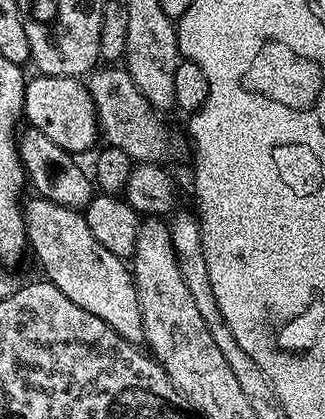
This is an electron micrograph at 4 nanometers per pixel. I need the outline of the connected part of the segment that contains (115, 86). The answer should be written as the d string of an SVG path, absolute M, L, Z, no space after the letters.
M104 65L93 70L87 76L86 86L94 101L96 120L100 123L100 135L107 146L122 149L122 153L129 155L136 163L156 163L162 160L160 158L168 151L168 131L160 120L161 112L153 107L146 96L139 91L138 85L134 83L123 66Z

